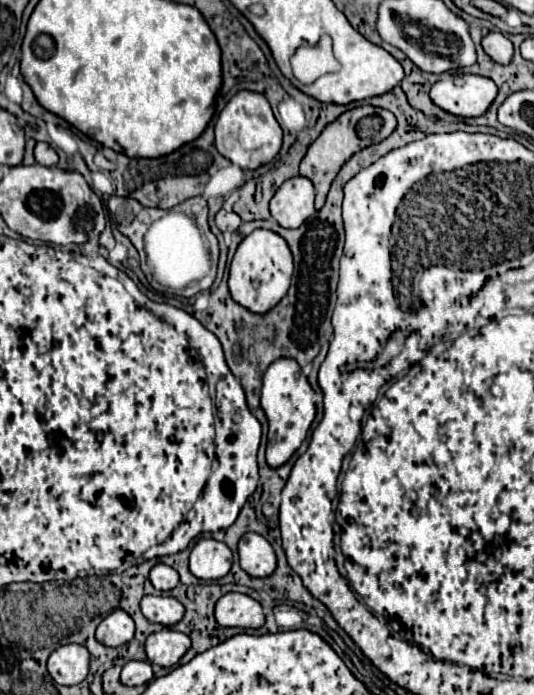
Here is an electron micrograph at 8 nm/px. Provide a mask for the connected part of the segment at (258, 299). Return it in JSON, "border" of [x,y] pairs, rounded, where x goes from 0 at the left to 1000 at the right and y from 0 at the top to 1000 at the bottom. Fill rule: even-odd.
{"border":[[[476,331],[449,348],[449,354],[431,377],[431,397],[427,397],[431,423],[464,449],[498,452],[506,443],[513,443],[536,426],[536,420],[543,414],[547,386],[551,386],[547,365],[543,365],[539,351],[532,348],[532,342],[524,342],[521,337],[513,337],[506,331]]]}

